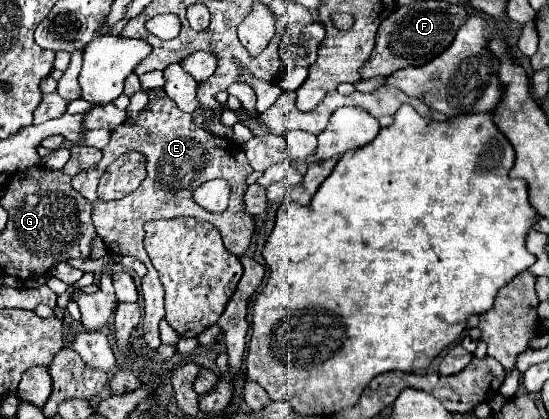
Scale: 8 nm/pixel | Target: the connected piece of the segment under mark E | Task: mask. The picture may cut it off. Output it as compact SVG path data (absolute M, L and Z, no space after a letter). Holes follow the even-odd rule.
M160 90L160 98L152 98L152 96L156 96L154 92L148 92L148 96L150 96L150 102L140 112L138 124L132 124L130 128L126 128L124 124L116 126L112 130L110 144L102 150L104 160L100 164L96 164L94 168L76 174L72 178L72 186L86 200L90 200L94 204L92 220L94 220L96 232L104 240L108 252L116 254L116 256L134 256L148 268L148 274L142 278L144 340L146 340L150 350L156 350L160 346L158 324L164 318L164 286L162 286L160 276L154 270L154 266L152 266L144 248L144 224L148 220L172 220L172 218L188 218L188 216L202 218L202 220L208 220L214 228L218 228L218 232L222 234L224 246L234 256L244 256L244 252L250 246L252 234L254 234L254 218L244 210L244 194L246 194L246 188L248 188L246 178L254 170L250 168L244 150L238 144L234 144L234 140L228 142L226 138L212 136L210 132L192 124L192 116L182 112L180 108L176 108L176 104L164 94L164 90ZM148 130L150 130L152 136L146 142L146 140L142 140L142 136ZM126 152L142 152L146 156L148 176L144 178L144 182L134 192L130 192L122 200L98 202L96 188L98 188L100 176L106 172L106 168L118 156L122 156ZM216 178L224 178L232 188L230 206L222 214L212 214L212 212L204 210L200 204L194 202L194 196L192 196L192 192L200 184L204 184L208 180L216 180Z

